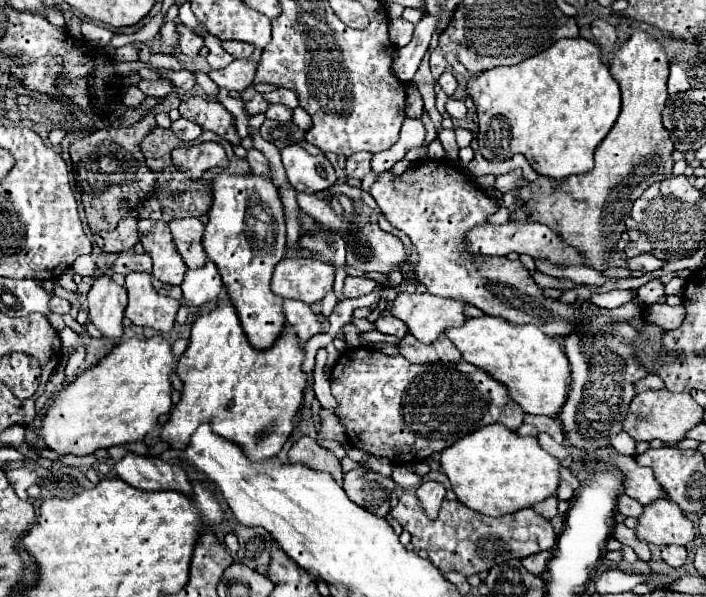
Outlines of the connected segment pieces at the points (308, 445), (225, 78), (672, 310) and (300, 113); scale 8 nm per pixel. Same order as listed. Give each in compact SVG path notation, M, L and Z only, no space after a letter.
M301 437L291 449L289 449L289 463L301 463L307 465L309 469L315 471L325 471L329 473L339 485L343 483L343 473L341 473L341 463L339 459L317 445L315 439L311 437Z
M239 59L239 61L233 61L231 65L227 65L225 69L211 71L209 77L219 87L227 87L227 89L243 93L243 89L247 89L249 85L253 85L257 63L259 61L253 61L253 59Z
M653 303L653 305L647 305L643 317L647 317L647 321L653 321L655 325L659 325L663 331L671 331L683 323L685 307L683 305L671 307L667 303Z
M297 106L297 109L293 109L292 121L299 129L305 129L305 133L307 133L307 131L311 129L311 125L313 125L311 115L300 106Z

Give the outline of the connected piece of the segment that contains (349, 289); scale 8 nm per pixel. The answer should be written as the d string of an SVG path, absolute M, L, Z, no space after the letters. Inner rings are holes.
M345 277L345 285L341 289L345 299L355 299L355 297L363 297L367 293L371 293L377 287L377 283L373 279L367 277Z

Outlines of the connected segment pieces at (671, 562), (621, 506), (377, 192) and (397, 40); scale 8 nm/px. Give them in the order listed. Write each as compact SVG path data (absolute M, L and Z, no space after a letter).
M667 545L667 547L663 547L661 557L663 557L663 561L665 561L669 567L683 567L683 565L685 565L685 559L687 559L687 549L685 549L685 547Z
M621 493L619 503L617 503L617 511L625 517L635 517L637 519L643 513L643 505L639 505L639 501L635 501L635 499L627 497L625 493Z
M427 161L407 169L401 177L387 171L377 175L377 181L369 191L389 223L409 235L411 243L417 247L417 279L429 293L475 305L485 315L501 317L511 325L531 323L547 337L567 337L577 333L575 325L581 315L589 321L599 321L599 325L611 325L611 321L631 321L631 325L639 329L639 313L645 303L637 297L617 309L599 307L599 313L595 313L595 305L591 303L561 303L559 299L547 297L529 277L529 271L521 261L509 261L507 257L473 257L463 253L467 231L475 225L487 223L487 217L497 211L497 205L469 175L457 167L449 167L443 161Z
M403 17L391 19L389 21L389 39L391 39L391 43L397 45L397 47L407 45L411 41L411 37L413 37L413 29L415 29L415 25L405 21Z

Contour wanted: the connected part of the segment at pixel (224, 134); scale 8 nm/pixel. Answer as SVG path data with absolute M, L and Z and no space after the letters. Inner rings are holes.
M189 97L181 101L181 117L197 123L203 131L213 131L231 145L239 145L241 139L233 127L233 115L217 101L207 101L203 97Z

